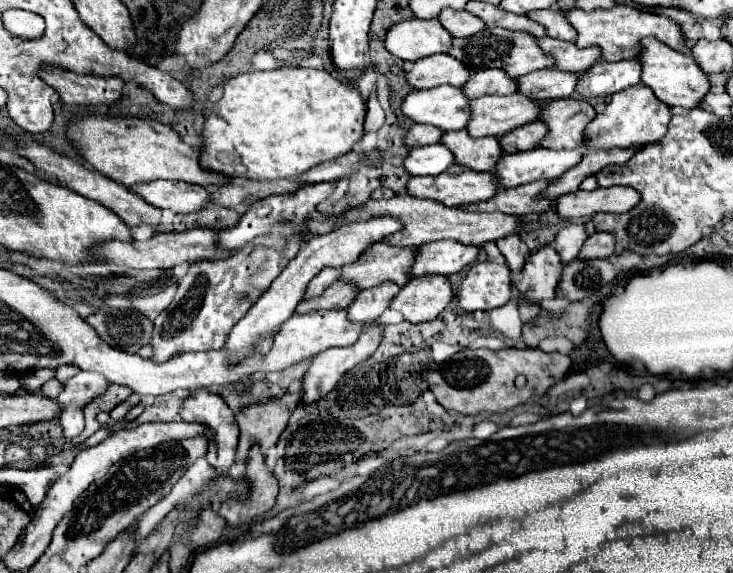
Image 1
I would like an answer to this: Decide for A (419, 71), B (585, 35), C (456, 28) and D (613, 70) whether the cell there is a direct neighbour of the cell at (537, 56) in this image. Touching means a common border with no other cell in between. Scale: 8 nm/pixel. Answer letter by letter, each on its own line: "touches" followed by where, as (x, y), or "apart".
A: touches (460, 61)
B: apart
C: touches (471, 35)
D: apart

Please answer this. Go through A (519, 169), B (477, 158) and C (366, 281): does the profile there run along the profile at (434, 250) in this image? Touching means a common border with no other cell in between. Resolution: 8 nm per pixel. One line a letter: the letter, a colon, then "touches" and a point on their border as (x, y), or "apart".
A: apart
B: apart
C: touches (414, 262)

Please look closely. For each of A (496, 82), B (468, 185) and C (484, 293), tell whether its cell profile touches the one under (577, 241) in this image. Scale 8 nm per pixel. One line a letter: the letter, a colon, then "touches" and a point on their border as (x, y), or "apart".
A: apart
B: apart
C: apart

